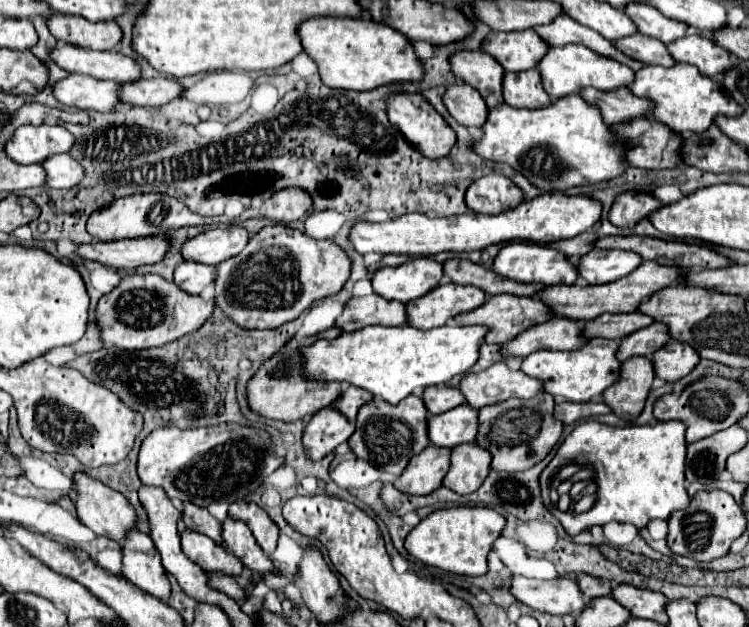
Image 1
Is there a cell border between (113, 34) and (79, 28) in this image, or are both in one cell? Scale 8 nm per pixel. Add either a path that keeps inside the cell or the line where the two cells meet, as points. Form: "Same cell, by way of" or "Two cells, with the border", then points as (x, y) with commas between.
Same cell, by way of (77, 35)

